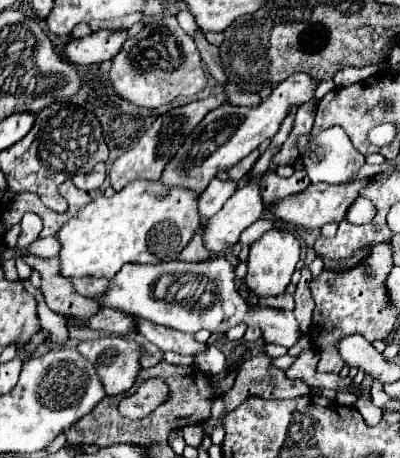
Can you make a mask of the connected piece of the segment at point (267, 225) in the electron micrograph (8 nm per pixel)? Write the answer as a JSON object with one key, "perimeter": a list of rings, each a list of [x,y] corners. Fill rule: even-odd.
{"perimeter":[[[256,220],[256,224],[248,226],[248,228],[242,232],[242,238],[240,238],[242,250],[237,256],[238,263],[247,261],[249,245],[252,244],[252,242],[256,242],[264,232],[268,232],[268,230],[272,228],[272,224],[274,224],[274,222],[270,222],[270,220]]]}

